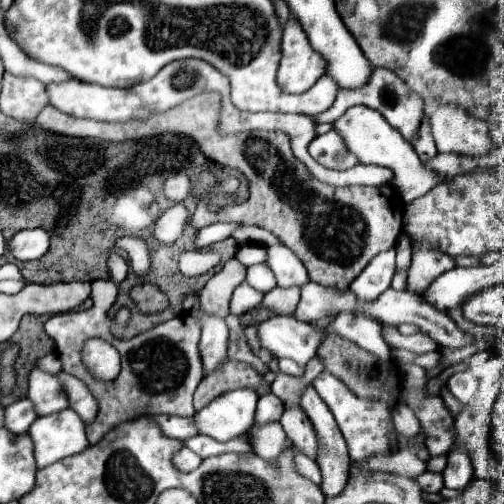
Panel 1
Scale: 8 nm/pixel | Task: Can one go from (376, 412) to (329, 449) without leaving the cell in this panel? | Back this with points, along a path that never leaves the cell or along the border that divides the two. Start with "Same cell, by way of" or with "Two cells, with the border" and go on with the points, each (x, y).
Two cells, with the border (311, 386), (315, 388), (320, 399), (328, 405), (332, 415), (334, 415), (334, 419), (346, 440), (349, 456), (353, 460)

